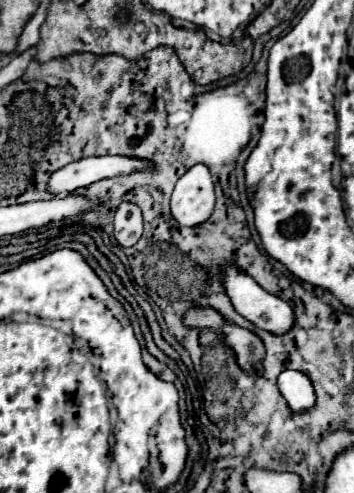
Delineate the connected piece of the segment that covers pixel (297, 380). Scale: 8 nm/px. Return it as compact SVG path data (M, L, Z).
M286 370L278 376L278 388L294 412L308 412L316 404L316 392L310 378L296 370Z

